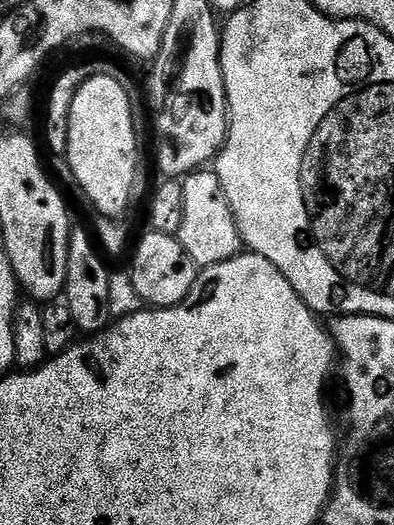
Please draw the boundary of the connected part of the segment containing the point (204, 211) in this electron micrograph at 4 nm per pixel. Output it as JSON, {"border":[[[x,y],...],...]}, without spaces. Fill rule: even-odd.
{"border":[[[201,168],[193,170],[183,179],[182,188],[182,226],[179,232],[182,248],[194,260],[197,267],[213,266],[230,260],[241,253],[242,243],[238,224],[234,220],[234,212],[226,200],[226,192],[222,192],[222,184],[218,180],[215,169]]]}

